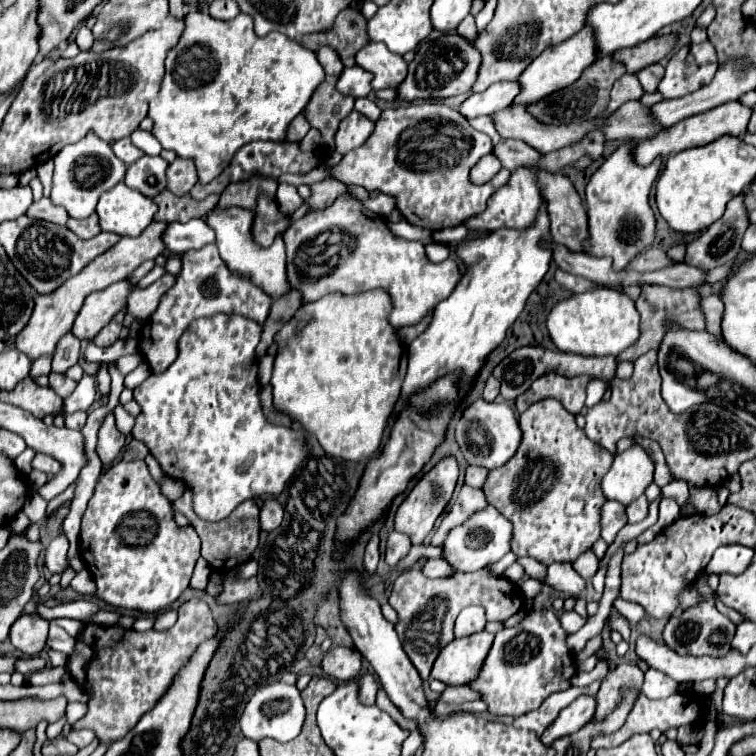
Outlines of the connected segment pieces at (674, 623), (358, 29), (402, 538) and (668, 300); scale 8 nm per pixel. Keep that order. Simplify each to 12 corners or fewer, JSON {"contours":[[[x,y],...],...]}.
{"contours":[[[706,602],[672,616],[664,644],[680,656],[724,656],[736,626]],[[342,10],[334,24],[300,38],[314,50],[330,46],[344,66],[368,42],[366,18]],[[393,531],[388,536],[385,561],[394,568],[410,552],[410,538]],[[642,286],[640,338],[616,356],[658,350],[666,326],[702,330],[696,288]]]}

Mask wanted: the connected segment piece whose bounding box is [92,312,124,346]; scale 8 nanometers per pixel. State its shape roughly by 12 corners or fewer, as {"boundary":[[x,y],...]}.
{"boundary":[[118,312],[96,336],[96,346],[110,346],[120,338],[124,312]]}

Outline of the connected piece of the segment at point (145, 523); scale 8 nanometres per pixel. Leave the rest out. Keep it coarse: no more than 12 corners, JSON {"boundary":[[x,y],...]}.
{"boundary":[[146,462],[100,476],[78,550],[100,600],[154,614],[200,538]]}

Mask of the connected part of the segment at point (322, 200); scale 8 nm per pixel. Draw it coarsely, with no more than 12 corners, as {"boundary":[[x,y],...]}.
{"boundary":[[332,178],[316,182],[306,202],[312,210],[330,206],[348,192]]}

